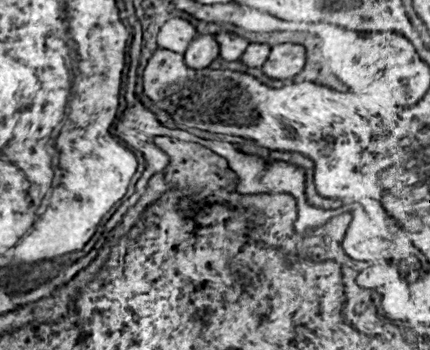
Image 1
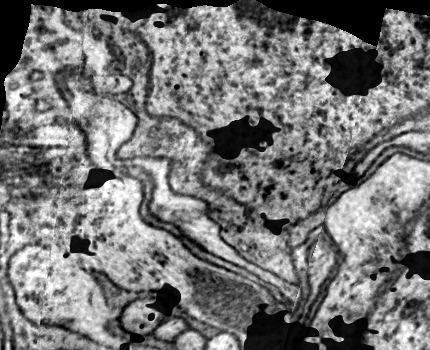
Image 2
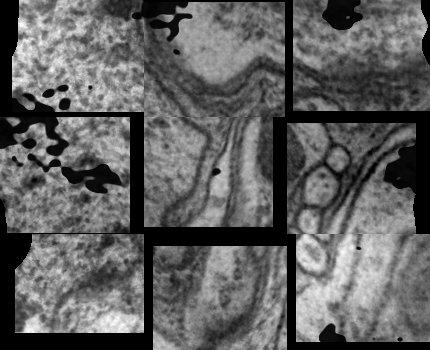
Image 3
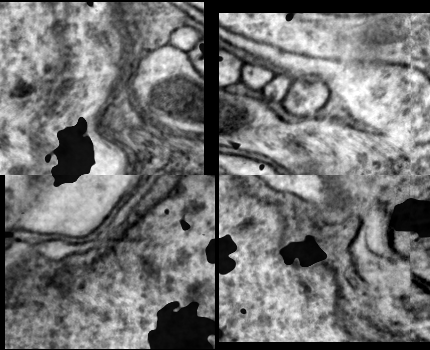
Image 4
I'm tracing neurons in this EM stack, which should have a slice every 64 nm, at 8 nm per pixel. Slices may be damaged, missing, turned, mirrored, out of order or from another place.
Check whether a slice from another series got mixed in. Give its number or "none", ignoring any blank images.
none

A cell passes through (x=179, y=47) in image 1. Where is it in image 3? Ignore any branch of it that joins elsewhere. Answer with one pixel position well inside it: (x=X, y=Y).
(x=337, y=158)

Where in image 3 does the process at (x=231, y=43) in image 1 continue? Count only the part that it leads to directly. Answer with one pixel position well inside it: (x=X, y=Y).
(x=307, y=221)

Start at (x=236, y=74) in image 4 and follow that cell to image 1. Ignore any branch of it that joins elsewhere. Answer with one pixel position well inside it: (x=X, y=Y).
(x=204, y=50)

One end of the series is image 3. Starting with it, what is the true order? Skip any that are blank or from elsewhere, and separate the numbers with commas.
3, 4, 2, 1

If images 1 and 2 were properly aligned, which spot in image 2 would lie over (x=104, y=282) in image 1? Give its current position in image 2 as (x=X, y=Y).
(x=384, y=113)

